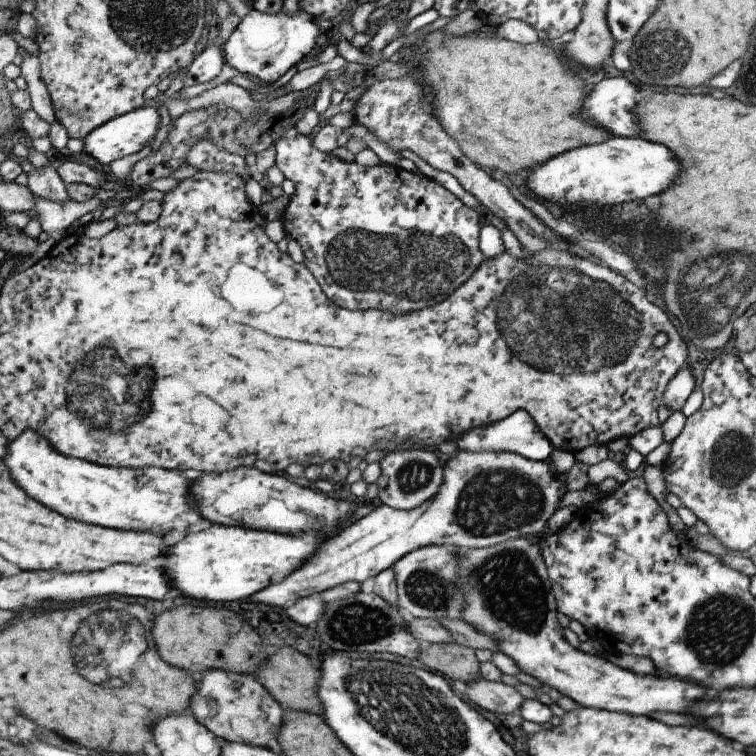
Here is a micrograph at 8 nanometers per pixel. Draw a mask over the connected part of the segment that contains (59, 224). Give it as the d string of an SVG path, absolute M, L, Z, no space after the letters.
M35 196L35 210L38 220L41 222L43 235L50 236L58 242L65 234L71 232L80 216L92 212L98 208L104 209L103 200L94 196L84 202L76 202L70 199L66 202L54 202Z

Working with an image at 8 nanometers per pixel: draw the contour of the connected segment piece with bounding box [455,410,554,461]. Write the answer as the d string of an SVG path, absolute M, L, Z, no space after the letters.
M517 410L501 421L470 429L470 432L458 437L458 442L455 443L457 448L463 451L508 451L531 461L548 461L554 449L546 435L536 426L532 416L525 410Z

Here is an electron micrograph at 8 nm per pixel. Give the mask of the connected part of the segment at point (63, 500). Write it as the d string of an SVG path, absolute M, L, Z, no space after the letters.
M30 429L8 443L7 449L3 461L17 485L30 498L66 518L154 535L188 532L192 524L203 518L191 491L195 480L180 474L179 470L162 467L107 467L67 457L55 451L43 434L39 435Z

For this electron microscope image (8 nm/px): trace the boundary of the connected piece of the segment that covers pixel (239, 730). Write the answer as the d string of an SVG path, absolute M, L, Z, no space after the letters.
M210 669L205 671L203 680L197 684L197 693L193 694L191 698L190 710L194 718L202 723L210 732L213 732L217 737L220 737L224 742L228 743L244 743L255 747L268 747L270 740L278 740L281 733L282 720L285 718L286 709L282 708L281 704L262 686L262 683L257 679L255 675L239 675L238 673L231 673L216 669Z

